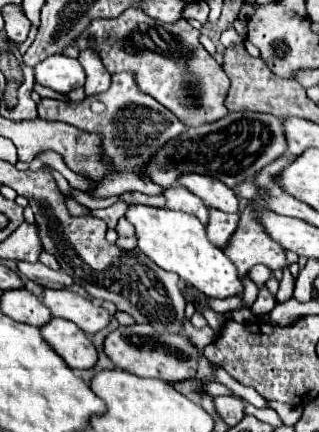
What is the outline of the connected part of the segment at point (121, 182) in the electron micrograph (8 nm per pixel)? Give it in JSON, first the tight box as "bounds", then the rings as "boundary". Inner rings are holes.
{"bounds":[37,72,185,198],"boundary":[[[125,72],[113,74],[111,88],[107,92],[87,96],[83,102],[65,104],[59,100],[41,98],[37,102],[37,110],[41,120],[65,122],[79,130],[95,132],[105,138],[105,158],[113,162],[115,170],[113,174],[109,174],[109,178],[105,178],[105,182],[97,184],[91,196],[107,198],[107,196],[117,196],[123,192],[141,192],[149,196],[161,194],[159,186],[153,186],[153,182],[137,174],[137,166],[141,166],[141,162],[145,162],[145,158],[149,158],[153,150],[159,150],[165,142],[169,142],[169,138],[175,138],[177,134],[181,134],[181,130],[185,130],[185,124],[177,116],[173,116],[171,110],[161,106],[155,98],[141,94],[131,74],[125,74]]]}

